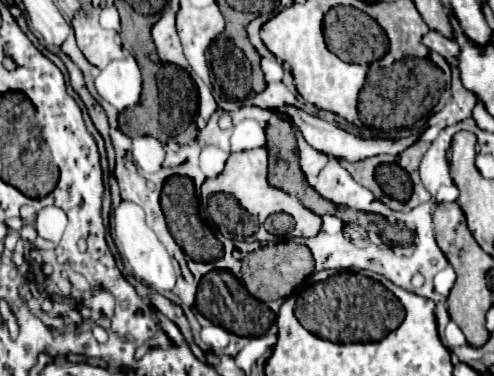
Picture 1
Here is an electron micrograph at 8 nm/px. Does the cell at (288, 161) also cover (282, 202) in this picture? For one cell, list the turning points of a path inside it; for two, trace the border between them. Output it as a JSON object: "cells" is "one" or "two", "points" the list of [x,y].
{"cells":"two","points":[[272,186],[284,190],[290,196],[295,196],[295,199],[300,200],[308,210],[321,216]]}

